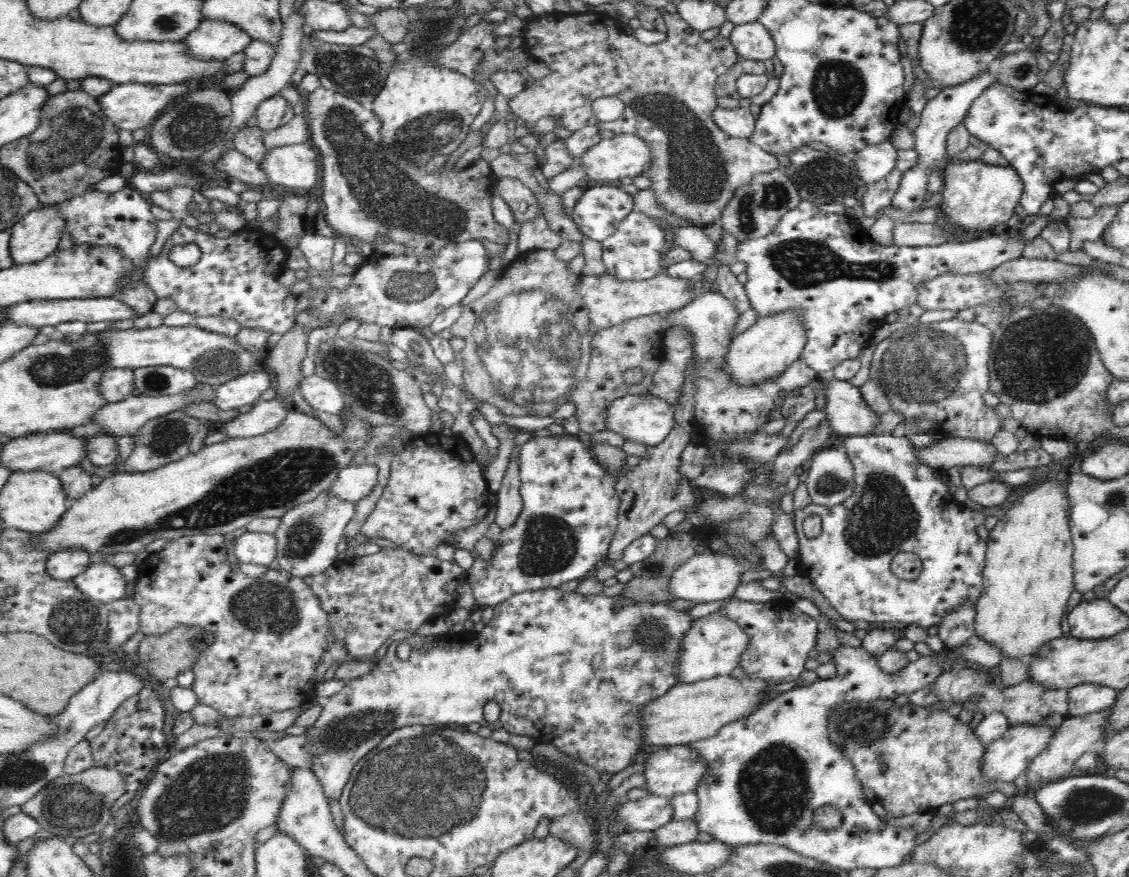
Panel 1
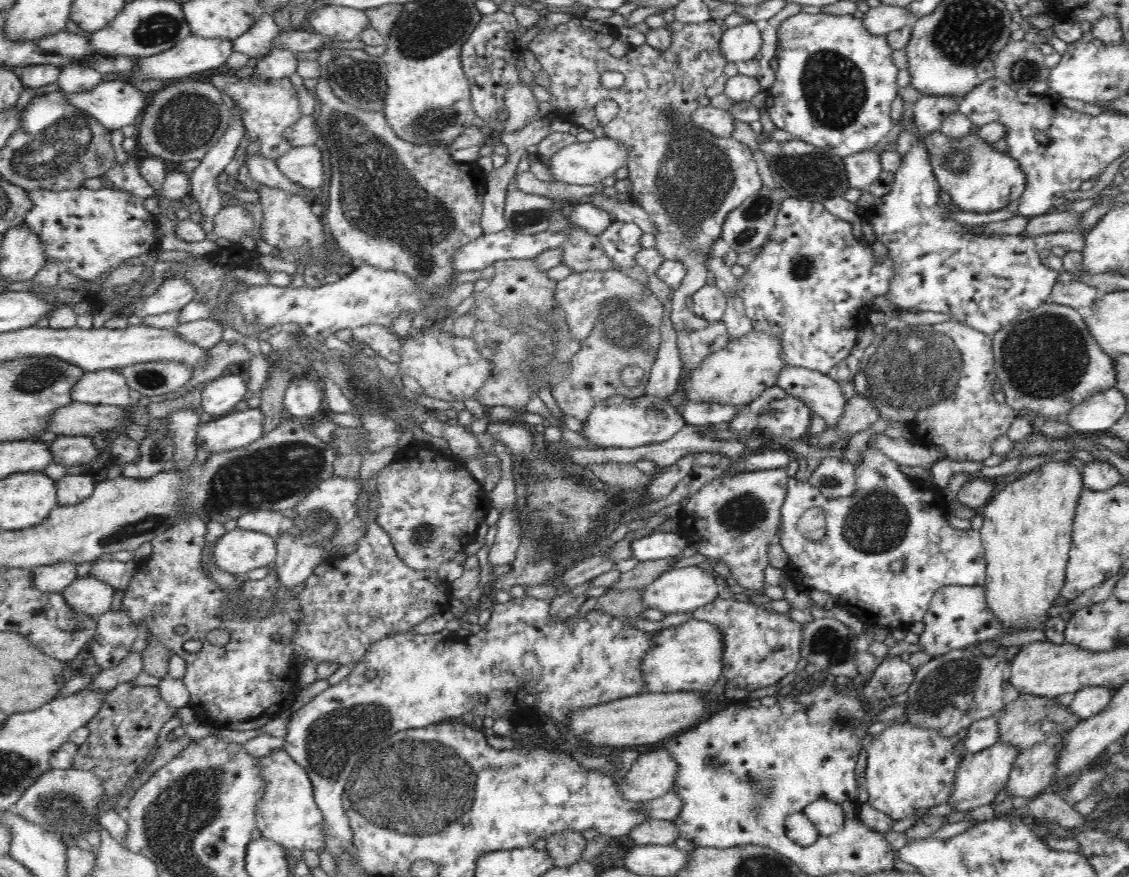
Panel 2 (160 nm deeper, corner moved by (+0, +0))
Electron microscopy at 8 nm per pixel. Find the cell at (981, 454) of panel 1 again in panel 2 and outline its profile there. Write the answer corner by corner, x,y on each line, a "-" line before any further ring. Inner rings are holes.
876,433
871,436
872,444
869,446
881,450
882,454
898,463
908,467
921,466
931,470
935,462
946,459
943,448
926,446
922,442
910,443
904,437
889,438
884,433

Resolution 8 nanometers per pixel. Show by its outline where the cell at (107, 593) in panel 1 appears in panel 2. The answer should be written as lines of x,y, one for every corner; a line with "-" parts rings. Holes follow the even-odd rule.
89,574
87,577
80,577
72,581
61,593
66,605
74,613
94,618
94,616
102,616
111,610
112,596
115,592
113,586

